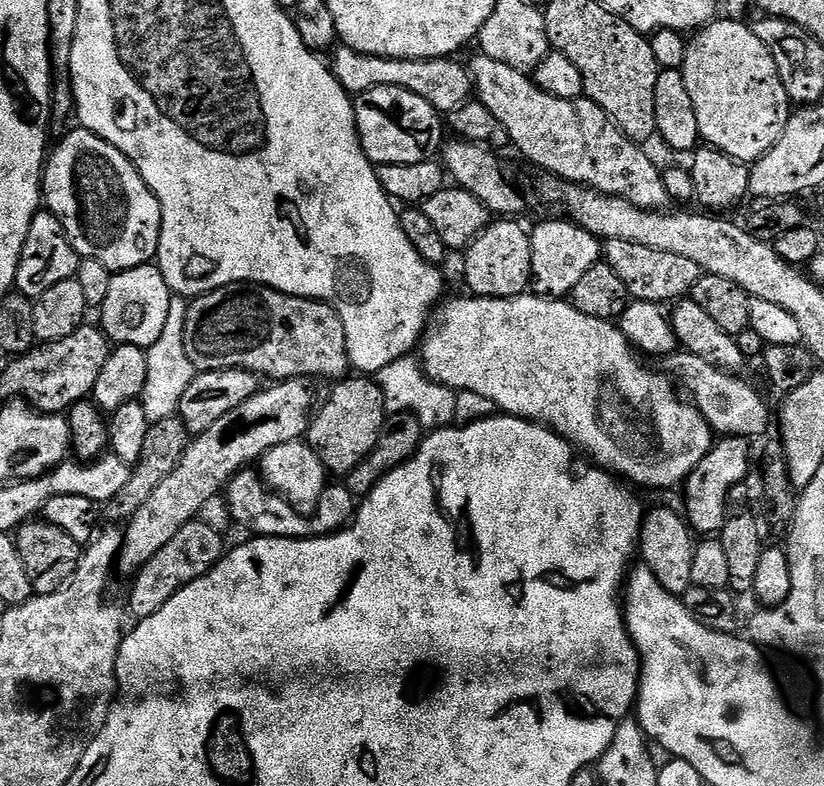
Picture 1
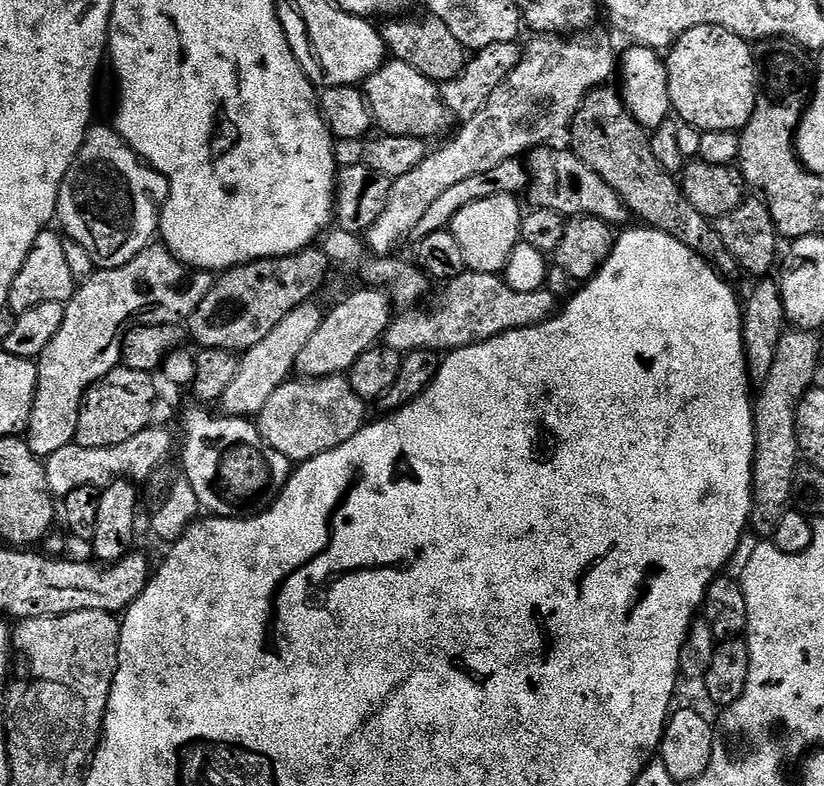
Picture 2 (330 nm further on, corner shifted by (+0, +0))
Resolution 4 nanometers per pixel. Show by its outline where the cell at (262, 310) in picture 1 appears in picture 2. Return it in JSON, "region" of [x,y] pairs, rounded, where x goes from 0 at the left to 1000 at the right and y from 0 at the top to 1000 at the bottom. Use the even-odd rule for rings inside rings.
{"region":[[[380,313],[351,326],[333,326],[329,331],[309,331],[306,336],[290,336],[288,341],[279,341],[258,360],[250,379],[245,379],[235,399],[228,403],[227,426],[232,431],[234,427],[243,443],[263,443],[295,450],[302,443],[313,440],[313,435],[318,435],[318,430],[323,430],[323,425],[328,425],[328,420],[333,420],[333,415],[337,415],[337,410],[342,410],[352,394],[375,385],[382,378],[379,375],[398,351],[398,340],[398,322],[387,313]]]}

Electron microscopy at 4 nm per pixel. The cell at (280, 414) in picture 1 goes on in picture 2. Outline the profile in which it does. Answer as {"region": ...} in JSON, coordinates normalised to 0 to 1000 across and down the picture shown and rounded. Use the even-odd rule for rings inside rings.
{"region":[[[441,364],[427,372],[409,392],[398,392],[393,407],[381,420],[376,435],[362,450],[359,473],[365,480],[385,483],[392,478],[410,478],[421,475],[422,469],[444,450],[444,445],[462,436],[466,421],[478,406],[478,383],[470,370],[461,364]]]}

